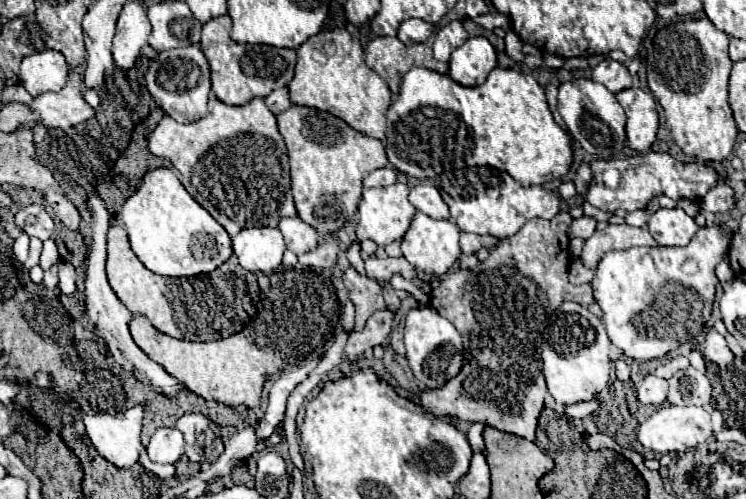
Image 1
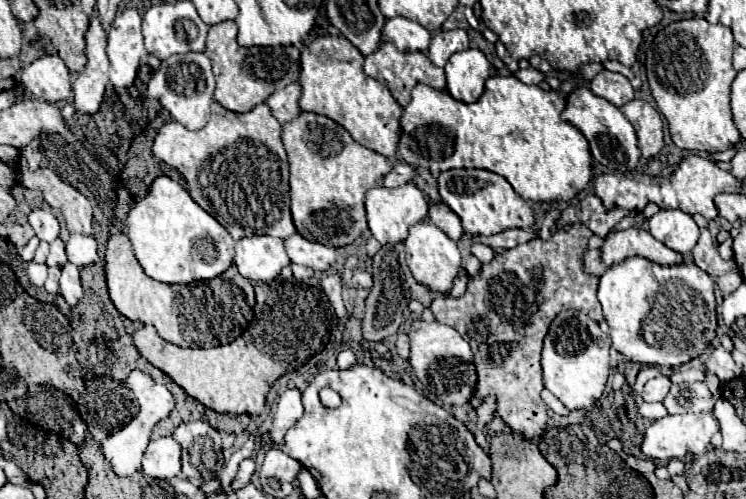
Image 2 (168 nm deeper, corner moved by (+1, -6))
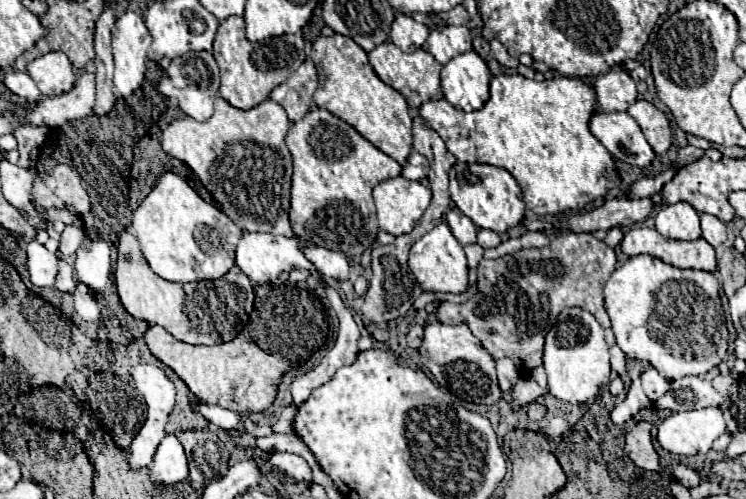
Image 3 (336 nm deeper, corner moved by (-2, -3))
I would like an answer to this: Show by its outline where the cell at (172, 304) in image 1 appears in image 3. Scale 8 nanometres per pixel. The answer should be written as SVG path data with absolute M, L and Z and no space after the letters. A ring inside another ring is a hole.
M122 231L118 239L118 261L116 261L116 287L124 309L148 325L164 327L172 337L192 345L218 345L238 335L236 315L236 285L224 277L218 281L196 281L196 283L170 283L158 277L146 263L138 239Z

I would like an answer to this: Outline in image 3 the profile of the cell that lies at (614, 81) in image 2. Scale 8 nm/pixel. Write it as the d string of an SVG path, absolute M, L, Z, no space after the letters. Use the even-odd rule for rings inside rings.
M610 69L596 77L594 83L598 109L602 111L626 111L636 101L636 83L624 69Z

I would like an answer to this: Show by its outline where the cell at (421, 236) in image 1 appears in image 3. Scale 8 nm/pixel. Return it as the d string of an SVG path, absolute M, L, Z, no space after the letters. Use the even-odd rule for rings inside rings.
M446 223L436 225L432 231L428 231L424 237L420 237L412 249L408 265L416 277L416 281L422 285L424 291L444 291L444 293L464 293L468 289L468 265L466 255L458 239L450 233Z

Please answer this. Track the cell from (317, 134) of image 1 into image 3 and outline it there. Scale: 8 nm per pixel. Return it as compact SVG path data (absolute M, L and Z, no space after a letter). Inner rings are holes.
M312 107L286 135L292 153L290 225L302 241L312 241L344 255L362 255L376 241L378 219L372 199L374 185L398 177L402 167L368 143L354 127L330 111Z

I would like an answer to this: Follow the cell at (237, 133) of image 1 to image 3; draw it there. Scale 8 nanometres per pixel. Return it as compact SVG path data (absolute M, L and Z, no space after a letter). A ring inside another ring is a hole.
M216 97L214 115L208 121L198 123L190 117L172 121L162 133L162 149L170 157L184 161L198 175L198 179L202 181L206 191L220 205L222 213L226 213L240 229L266 231L266 233L278 233L284 237L292 237L294 231L292 231L290 219L288 219L292 157L284 143L288 127L290 127L290 121L286 117L286 111L272 99L266 99L260 105L248 109L248 111L242 111L242 109L232 107L222 97Z

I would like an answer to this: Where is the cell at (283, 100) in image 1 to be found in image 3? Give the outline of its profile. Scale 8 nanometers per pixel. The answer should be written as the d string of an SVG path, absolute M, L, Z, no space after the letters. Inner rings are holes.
M304 61L282 85L278 85L270 99L282 105L288 113L290 121L300 121L310 105L312 105L312 93L318 87L318 73L312 65L312 61Z

